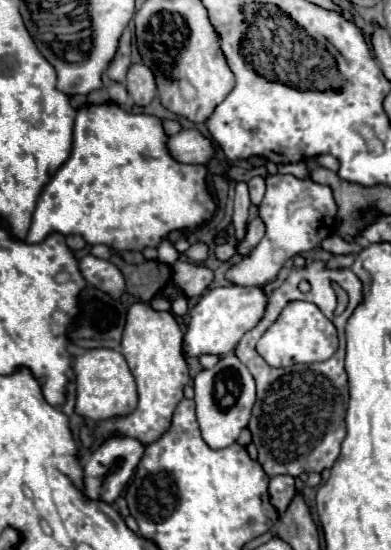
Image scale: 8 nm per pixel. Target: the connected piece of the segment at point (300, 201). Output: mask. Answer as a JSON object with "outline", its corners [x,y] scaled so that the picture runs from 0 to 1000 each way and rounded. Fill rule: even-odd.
{"outline":[[[701,316],[680,324],[680,353],[660,375],[665,393],[680,407],[680,425],[609,480],[598,480],[573,502],[598,520],[660,520],[675,524],[685,513],[711,505],[726,476],[757,462],[783,462],[808,451],[834,429],[859,418],[859,367],[849,345],[829,335],[808,335],[793,324],[762,327],[752,320]]]}

